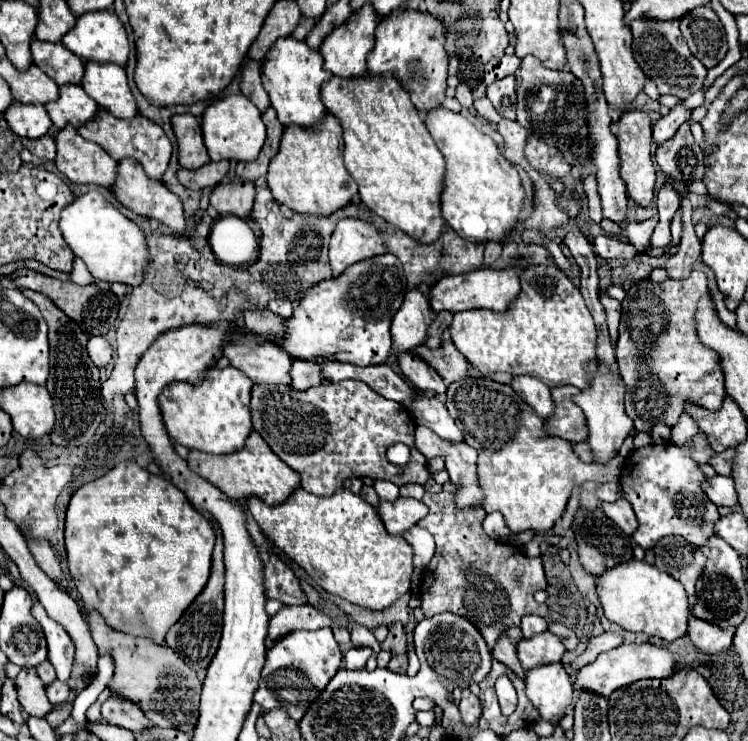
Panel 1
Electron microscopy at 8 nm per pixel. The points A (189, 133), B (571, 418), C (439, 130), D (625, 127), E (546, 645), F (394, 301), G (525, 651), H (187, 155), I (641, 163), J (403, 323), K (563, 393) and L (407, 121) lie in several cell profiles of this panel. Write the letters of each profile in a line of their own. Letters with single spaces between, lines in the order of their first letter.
A H
B K
C
D I
E G
F
J
L

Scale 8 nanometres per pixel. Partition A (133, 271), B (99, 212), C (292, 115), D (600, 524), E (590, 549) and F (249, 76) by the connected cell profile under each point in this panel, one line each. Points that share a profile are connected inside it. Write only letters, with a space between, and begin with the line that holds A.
A B
C
D E
F

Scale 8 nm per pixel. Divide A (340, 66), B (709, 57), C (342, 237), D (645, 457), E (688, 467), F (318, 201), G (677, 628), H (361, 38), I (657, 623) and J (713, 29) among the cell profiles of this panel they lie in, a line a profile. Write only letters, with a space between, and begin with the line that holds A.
A H
B J
C
D E
F
G I

